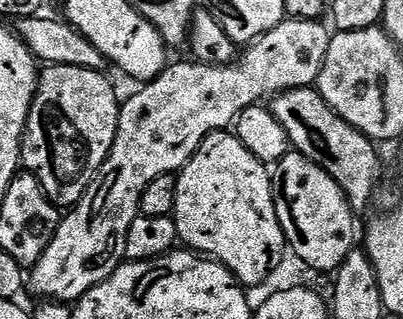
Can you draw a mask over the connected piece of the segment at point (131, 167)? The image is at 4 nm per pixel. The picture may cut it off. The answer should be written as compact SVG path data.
M287 18L270 32L259 36L231 64L212 66L197 62L170 62L155 80L143 83L139 87L142 89L135 96L130 96L127 100L125 97L124 103L118 109L118 129L112 142L112 150L94 175L94 181L88 185L80 202L59 219L52 242L29 269L29 291L31 288L42 300L76 302L88 290L107 280L126 255L128 226L132 226L132 222L140 214L140 198L148 182L152 182L157 176L181 172L184 165L196 154L204 138L213 132L229 129L237 120L239 112L243 112L245 108L262 104L267 98L273 98L280 92L317 85L332 35L331 29L326 29L324 25L322 20Z

